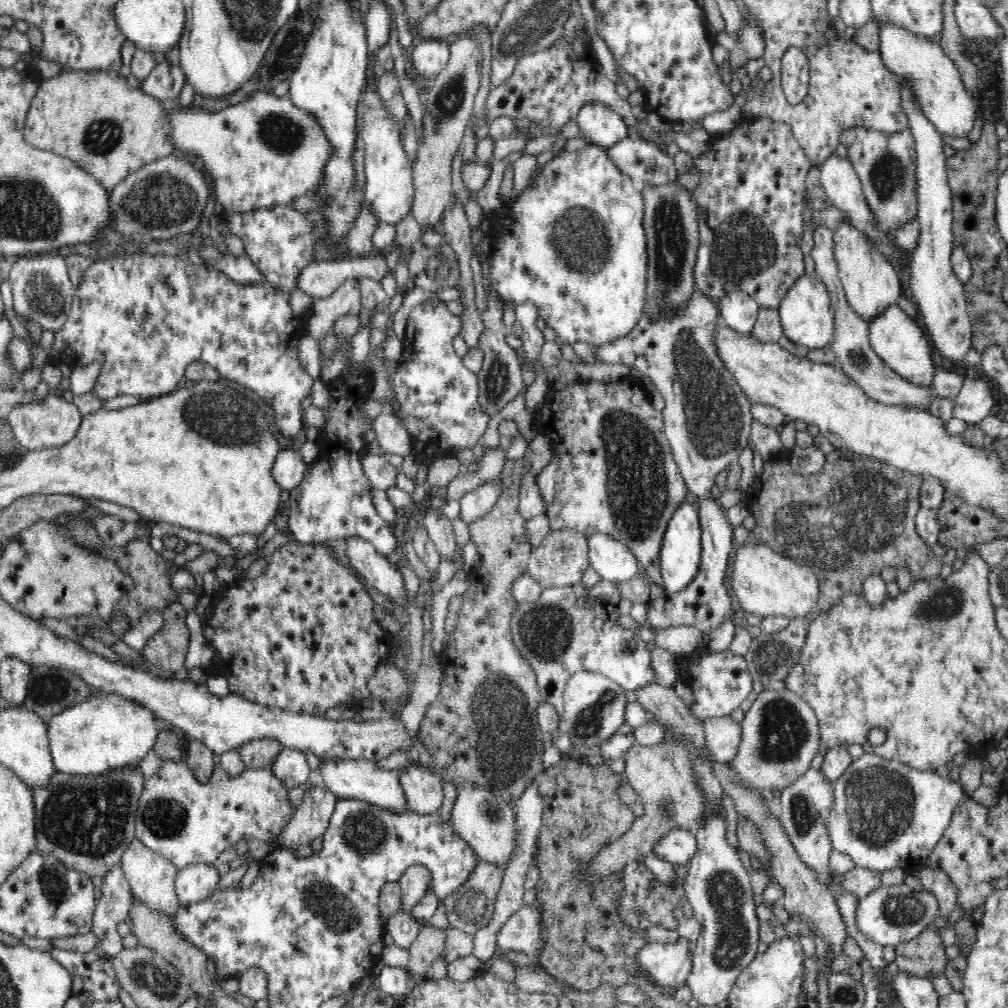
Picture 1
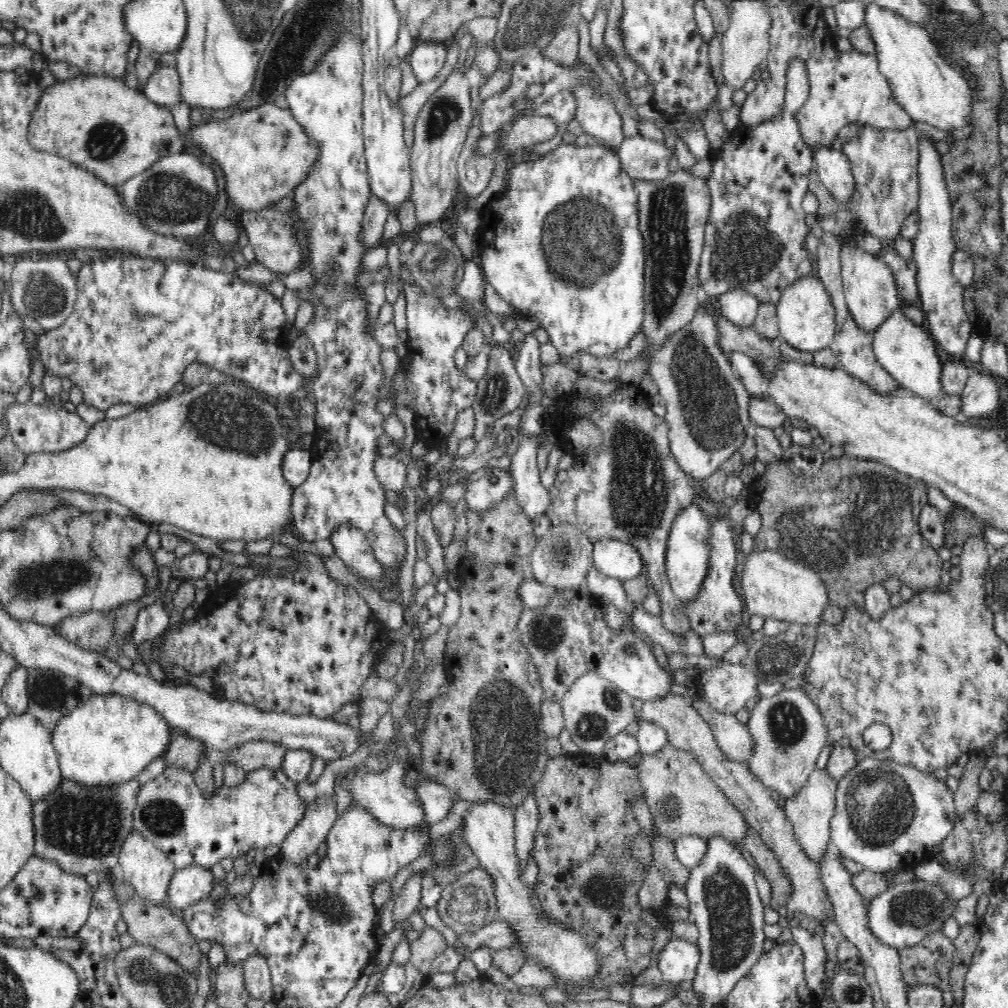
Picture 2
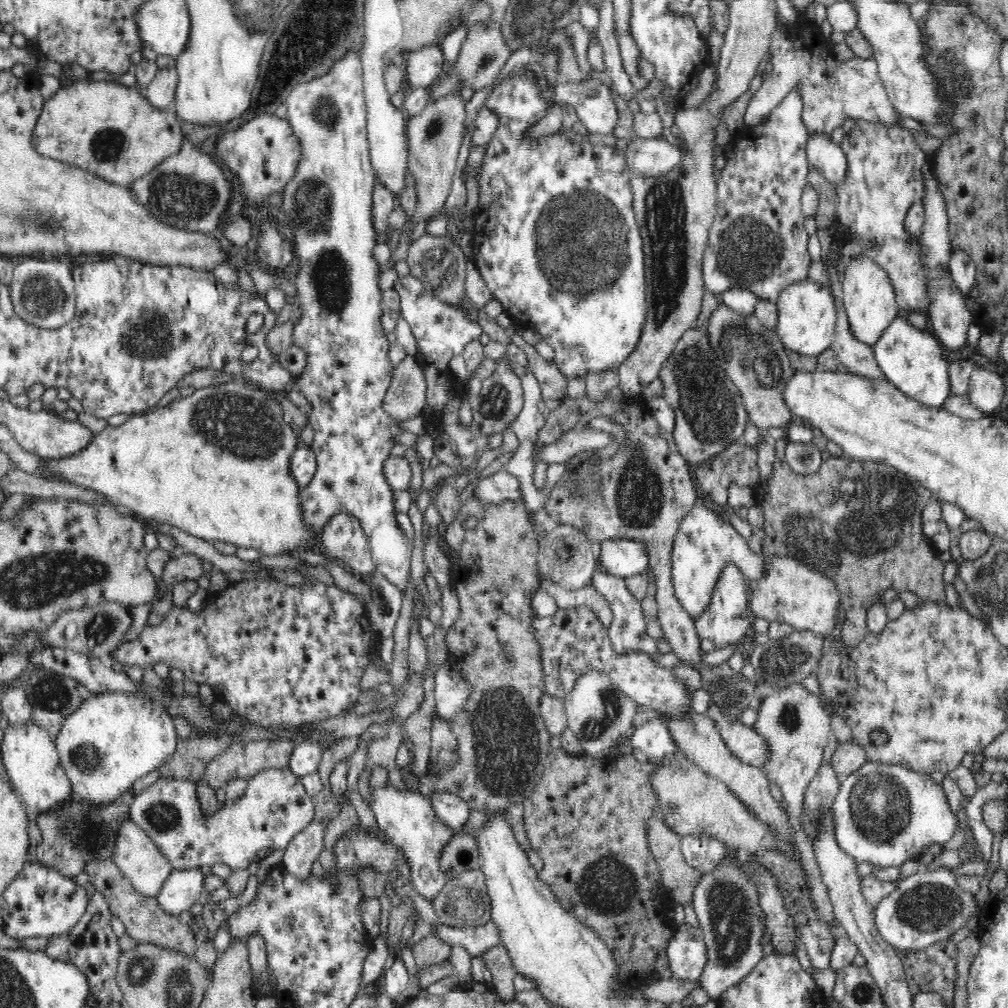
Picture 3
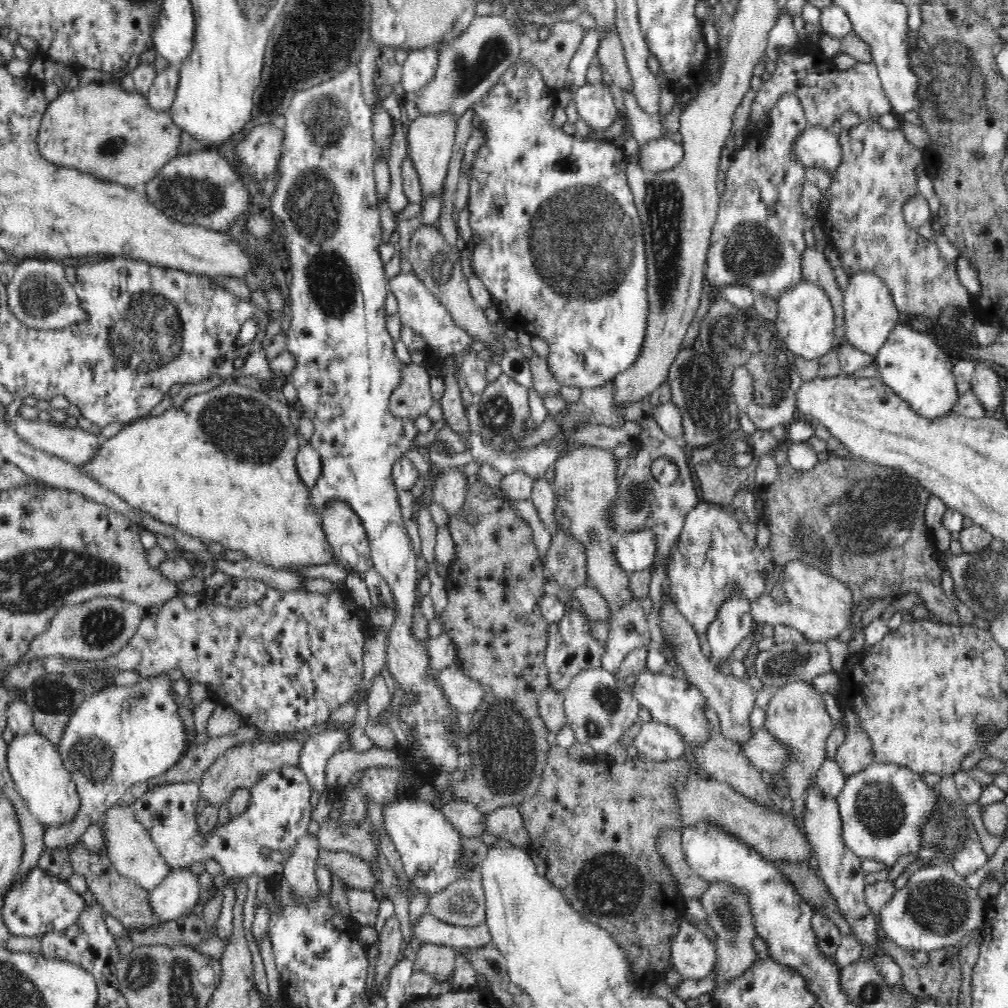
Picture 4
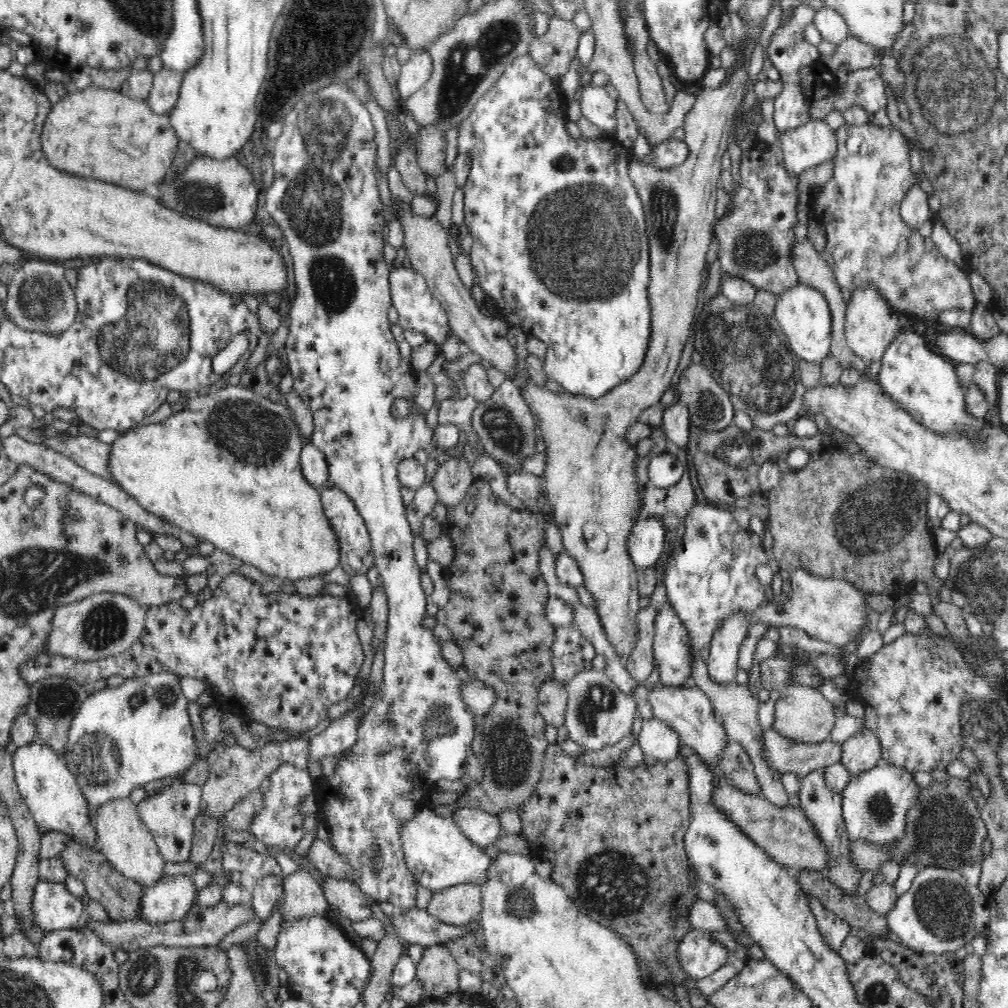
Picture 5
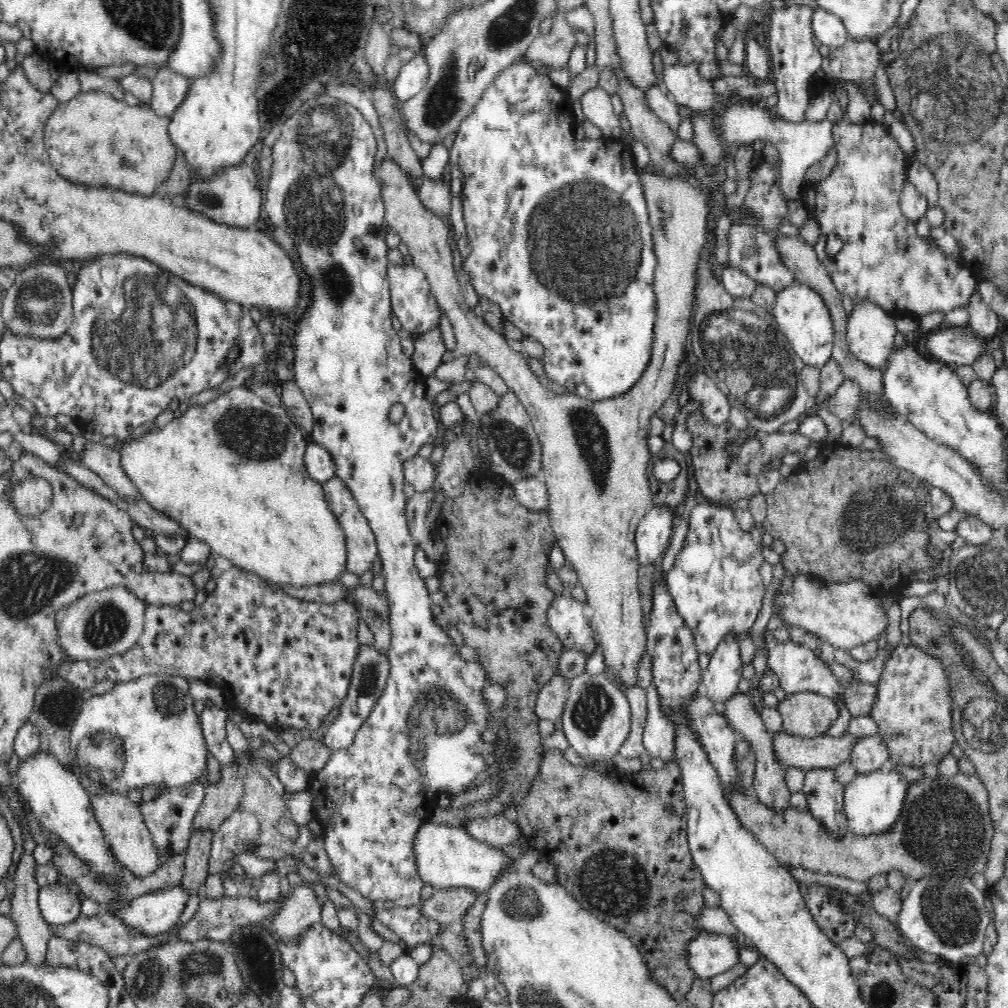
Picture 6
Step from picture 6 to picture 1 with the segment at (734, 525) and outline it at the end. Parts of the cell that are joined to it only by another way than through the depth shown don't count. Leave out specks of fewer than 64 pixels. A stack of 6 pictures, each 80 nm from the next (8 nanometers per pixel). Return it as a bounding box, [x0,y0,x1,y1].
[657,503,702,594]

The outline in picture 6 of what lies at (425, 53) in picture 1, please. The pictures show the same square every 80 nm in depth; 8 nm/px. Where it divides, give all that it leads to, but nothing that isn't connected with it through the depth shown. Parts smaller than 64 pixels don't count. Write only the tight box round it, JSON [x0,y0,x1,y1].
[392,49,429,104]

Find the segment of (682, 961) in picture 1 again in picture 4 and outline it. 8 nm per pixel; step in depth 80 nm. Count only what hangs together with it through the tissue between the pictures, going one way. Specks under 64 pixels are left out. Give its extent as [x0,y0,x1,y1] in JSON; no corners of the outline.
[672,914,717,978]

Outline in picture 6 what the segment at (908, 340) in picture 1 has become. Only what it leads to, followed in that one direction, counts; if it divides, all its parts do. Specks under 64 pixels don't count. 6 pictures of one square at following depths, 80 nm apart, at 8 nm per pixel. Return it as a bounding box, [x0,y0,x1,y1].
[881,348,1006,482]

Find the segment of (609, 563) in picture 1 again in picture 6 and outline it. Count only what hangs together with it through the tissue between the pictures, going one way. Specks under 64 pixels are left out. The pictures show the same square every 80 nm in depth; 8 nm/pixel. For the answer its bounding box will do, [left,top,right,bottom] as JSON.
[633,508,678,564]

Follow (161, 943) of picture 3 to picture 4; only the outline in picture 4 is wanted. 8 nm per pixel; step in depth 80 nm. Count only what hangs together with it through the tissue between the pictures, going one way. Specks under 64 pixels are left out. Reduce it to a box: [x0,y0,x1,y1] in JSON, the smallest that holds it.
[72,847,164,932]

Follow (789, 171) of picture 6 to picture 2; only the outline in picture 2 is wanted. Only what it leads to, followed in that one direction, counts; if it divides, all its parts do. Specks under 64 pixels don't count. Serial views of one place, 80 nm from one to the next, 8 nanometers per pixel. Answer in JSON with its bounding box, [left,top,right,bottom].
[812,147,855,206]

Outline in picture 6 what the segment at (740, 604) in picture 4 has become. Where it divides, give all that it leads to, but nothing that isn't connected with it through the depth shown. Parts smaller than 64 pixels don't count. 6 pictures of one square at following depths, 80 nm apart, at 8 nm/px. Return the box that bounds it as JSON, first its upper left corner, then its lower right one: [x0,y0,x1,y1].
[701,634,742,707]

